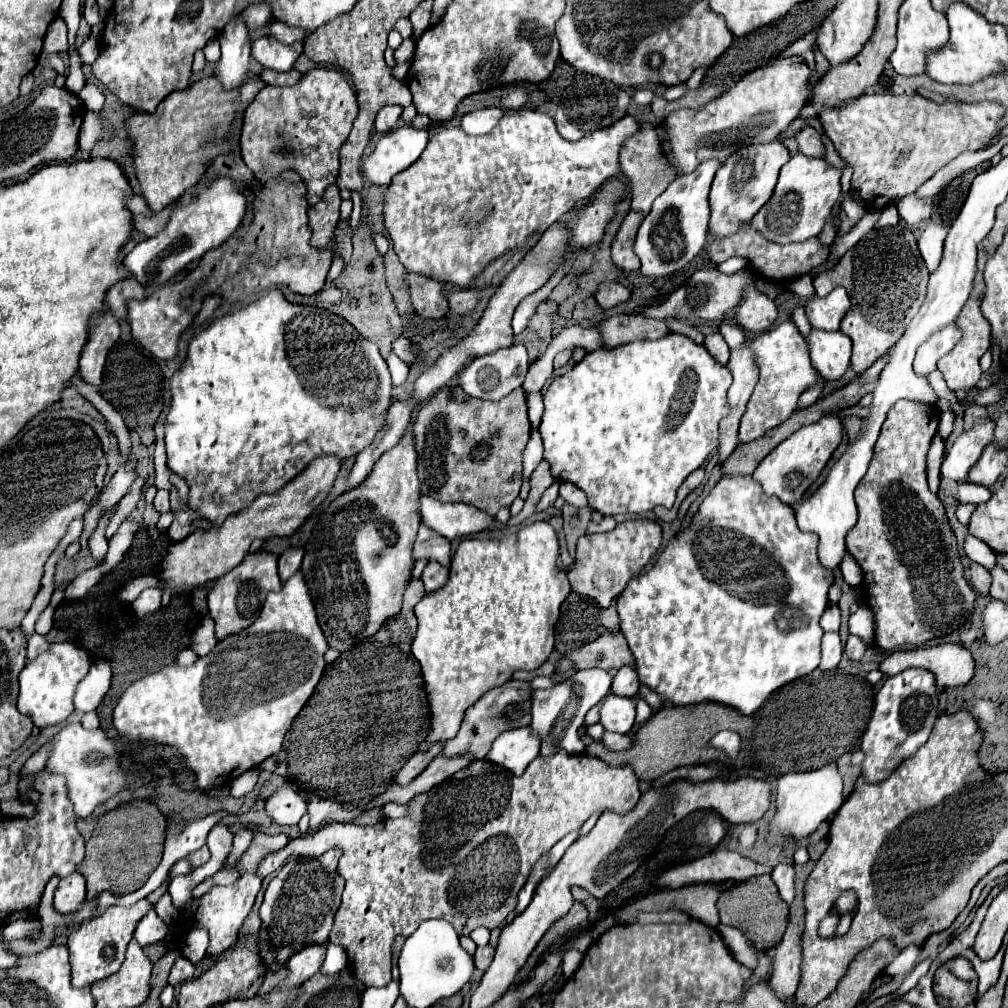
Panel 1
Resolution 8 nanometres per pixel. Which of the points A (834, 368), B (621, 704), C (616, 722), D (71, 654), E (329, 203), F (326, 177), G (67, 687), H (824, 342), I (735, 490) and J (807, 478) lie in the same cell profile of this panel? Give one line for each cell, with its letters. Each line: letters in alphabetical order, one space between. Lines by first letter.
A H
B C
D G
E
F
I
J

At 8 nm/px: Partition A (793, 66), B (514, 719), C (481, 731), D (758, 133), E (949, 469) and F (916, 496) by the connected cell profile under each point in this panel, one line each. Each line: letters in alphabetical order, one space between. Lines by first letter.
A D
B C
E
F

